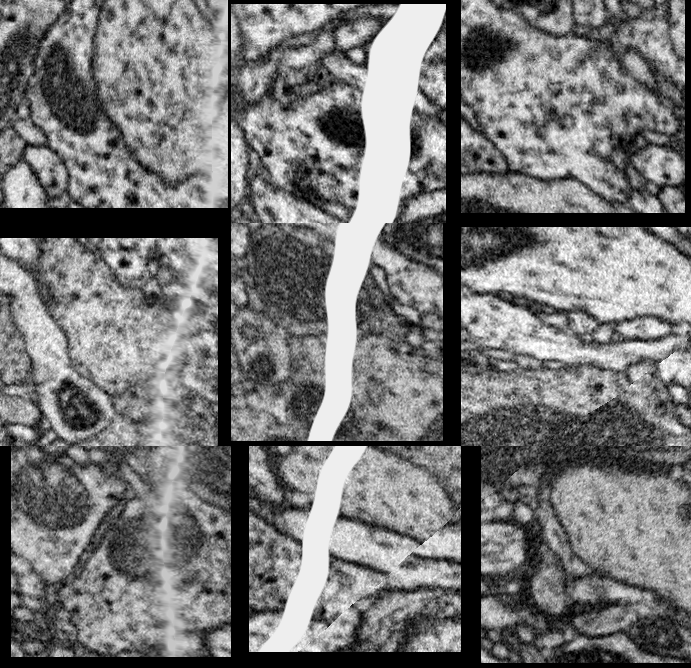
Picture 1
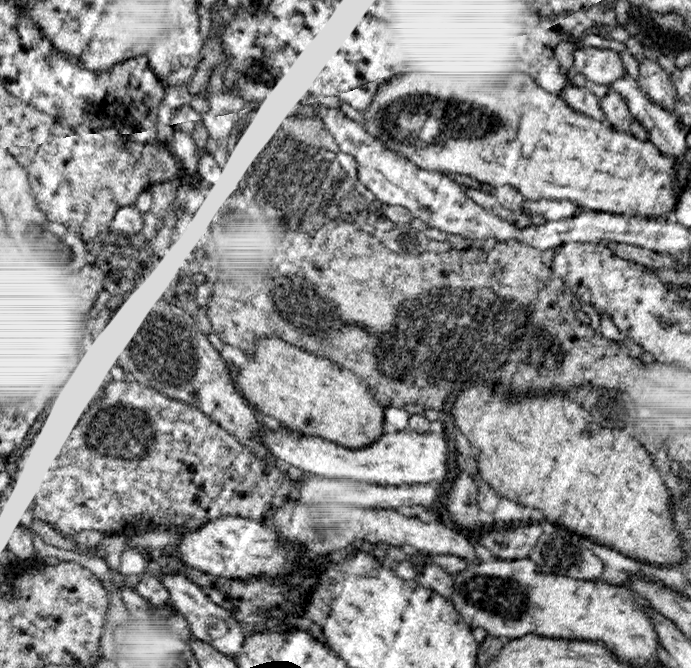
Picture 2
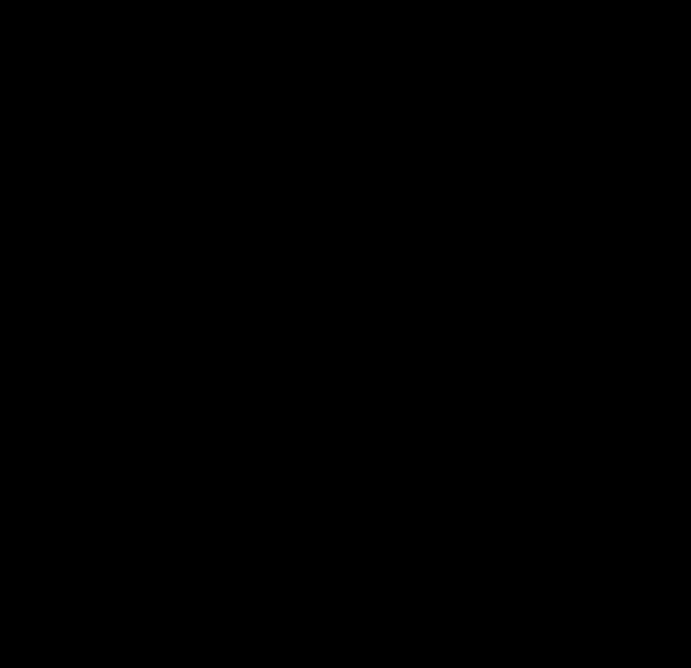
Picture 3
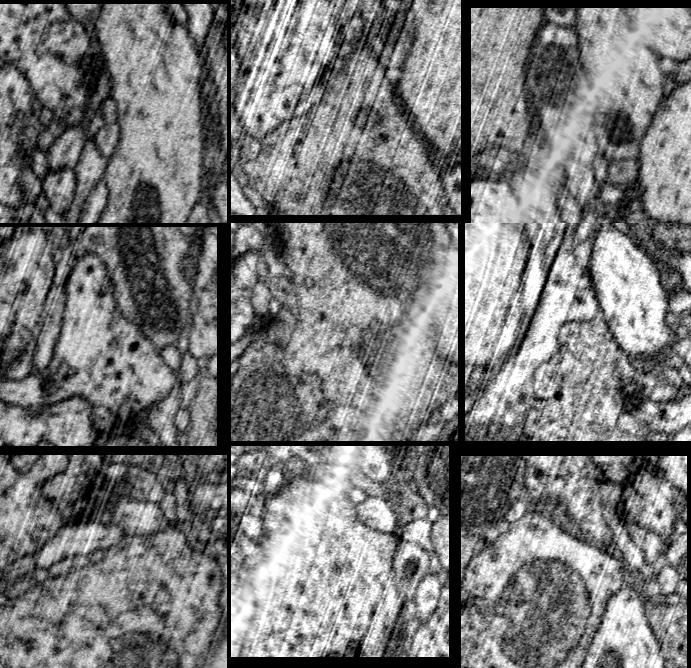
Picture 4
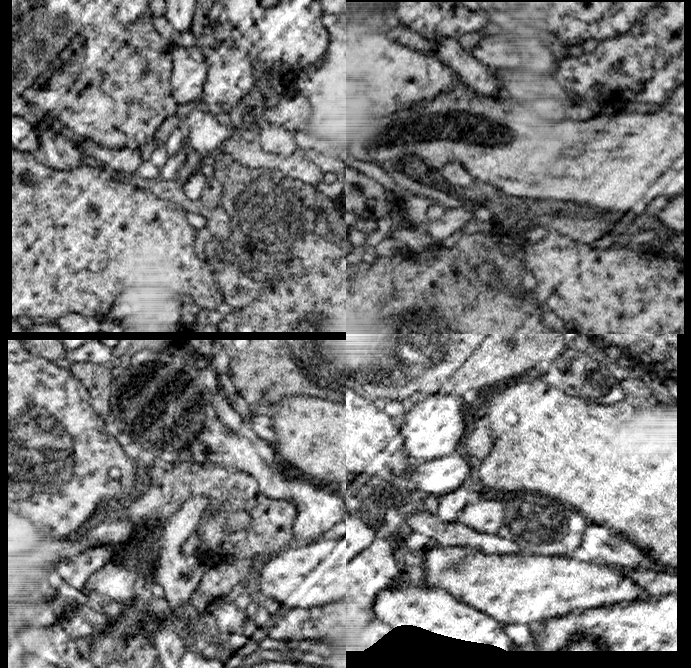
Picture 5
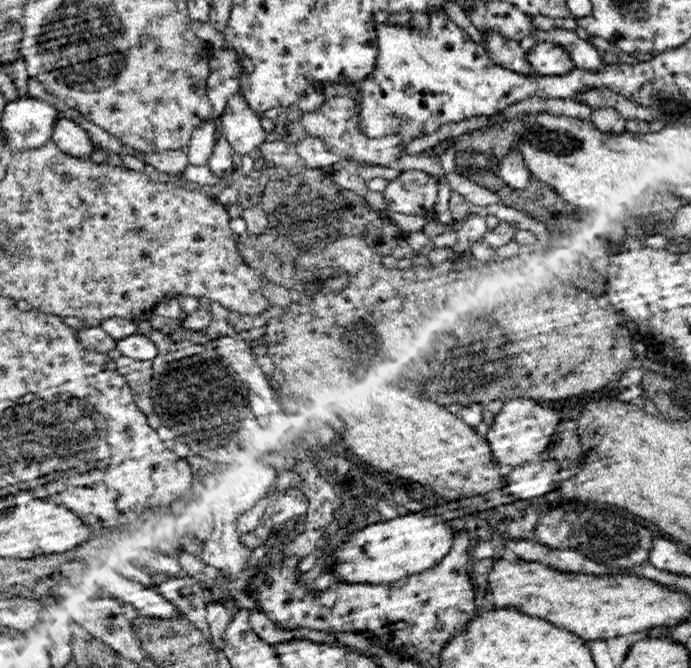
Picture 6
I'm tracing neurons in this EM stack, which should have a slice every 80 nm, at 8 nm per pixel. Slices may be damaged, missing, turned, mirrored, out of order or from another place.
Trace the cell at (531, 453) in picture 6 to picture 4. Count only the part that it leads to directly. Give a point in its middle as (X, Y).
(488, 209)

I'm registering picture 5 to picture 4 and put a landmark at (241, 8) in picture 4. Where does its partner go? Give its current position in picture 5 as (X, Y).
(645, 251)

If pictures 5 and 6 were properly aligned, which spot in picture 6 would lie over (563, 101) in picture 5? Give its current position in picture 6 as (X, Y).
(623, 109)

